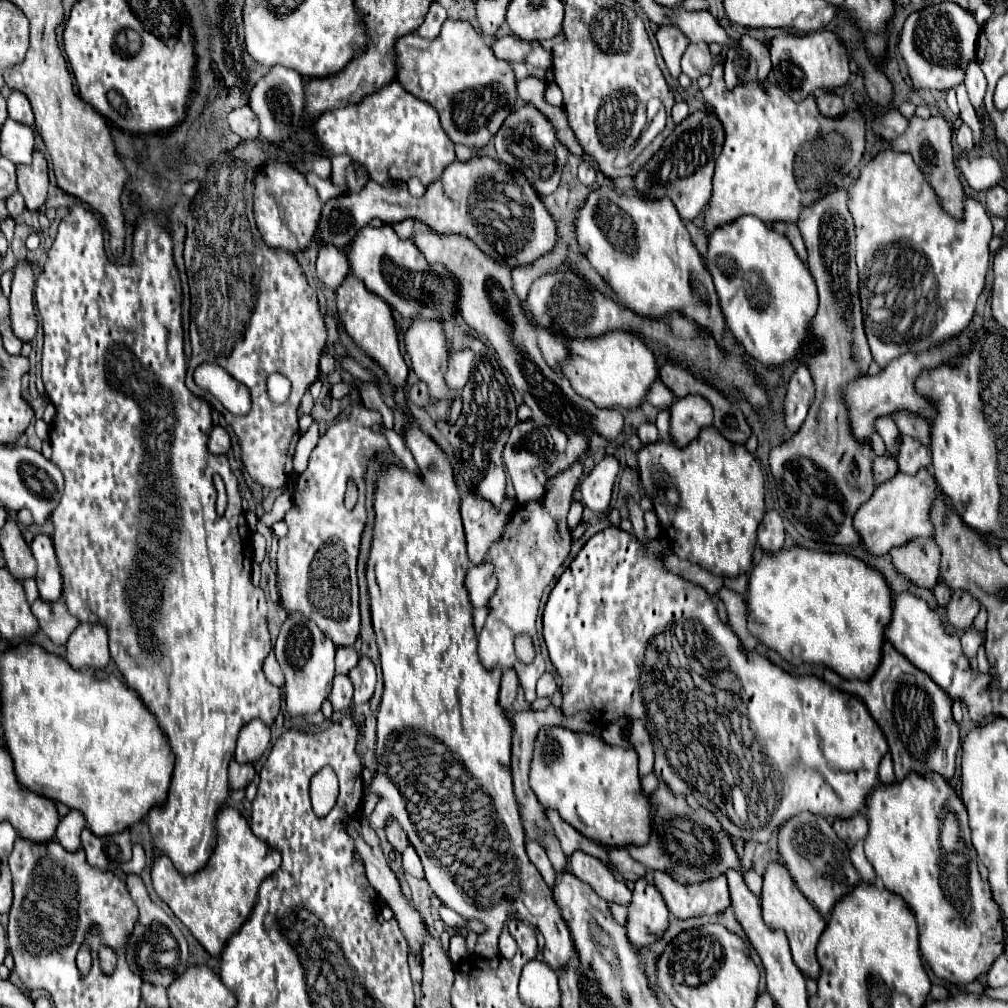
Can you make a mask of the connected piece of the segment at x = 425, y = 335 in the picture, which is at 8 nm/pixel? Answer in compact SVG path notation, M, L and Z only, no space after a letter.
M414 319L410 329L404 333L404 341L412 367L418 379L428 385L430 395L436 399L454 401L458 393L444 381L448 341L444 337L442 323L434 319Z

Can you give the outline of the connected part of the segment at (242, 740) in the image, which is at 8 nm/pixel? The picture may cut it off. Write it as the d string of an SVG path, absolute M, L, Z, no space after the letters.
M262 719L250 721L250 725L246 725L238 735L236 761L238 763L256 761L258 757L262 757L268 743L270 743L270 727L266 727Z

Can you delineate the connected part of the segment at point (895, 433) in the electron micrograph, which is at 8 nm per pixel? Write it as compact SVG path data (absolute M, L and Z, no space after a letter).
M880 417L880 419L876 421L876 427L878 427L880 437L882 437L884 443L886 443L886 455L896 457L896 455L898 455L898 437L900 437L900 431L898 431L896 423L894 423L890 417L888 417L888 419Z

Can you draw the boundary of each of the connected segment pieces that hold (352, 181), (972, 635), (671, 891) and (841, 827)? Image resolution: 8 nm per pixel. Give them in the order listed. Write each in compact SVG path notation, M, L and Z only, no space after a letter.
M350 163L346 170L346 180L349 192L358 193L368 182L366 170L357 163Z
M968 629L968 631L962 633L960 641L962 641L962 649L964 649L964 653L970 657L970 661L974 661L976 651L978 651L978 647L980 647L982 641L984 641L984 635L978 633L978 631L974 631L974 629Z
M654 873L654 885L662 893L672 915L680 919L718 915L730 907L730 893L726 877L704 881L702 885L684 885L666 873Z
M862 813L850 817L850 819L836 819L834 829L838 833L838 837L848 845L854 847L854 843L858 839L864 839L868 835L868 821Z

